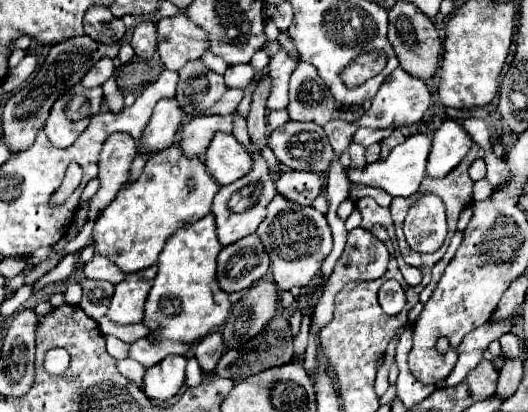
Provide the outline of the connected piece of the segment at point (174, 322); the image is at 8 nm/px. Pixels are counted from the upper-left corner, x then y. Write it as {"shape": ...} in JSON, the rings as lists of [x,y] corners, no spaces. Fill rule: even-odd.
{"shape":[[[214,215],[178,229],[164,245],[158,259],[158,275],[146,299],[144,325],[150,327],[150,339],[168,339],[168,341],[196,341],[212,333],[212,329],[226,323],[230,313],[228,293],[220,289],[216,279],[216,259],[222,245],[216,239]]]}

